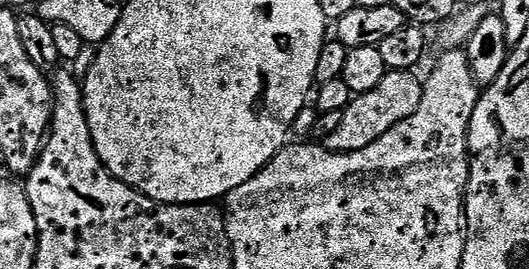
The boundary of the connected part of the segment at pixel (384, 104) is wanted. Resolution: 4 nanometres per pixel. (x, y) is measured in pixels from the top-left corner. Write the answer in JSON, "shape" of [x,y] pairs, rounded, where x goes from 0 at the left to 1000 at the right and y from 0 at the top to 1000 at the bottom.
{"shape":[[[735,260],[722,312],[707,327],[707,342],[671,353],[665,383],[650,405],[647,461],[639,461],[639,491],[622,498],[611,517],[612,554],[639,572],[677,565],[730,506],[730,491],[760,461],[760,446],[783,431],[783,416],[790,416],[798,387],[802,353],[802,309],[792,286],[786,294],[786,283],[777,260]]]}

